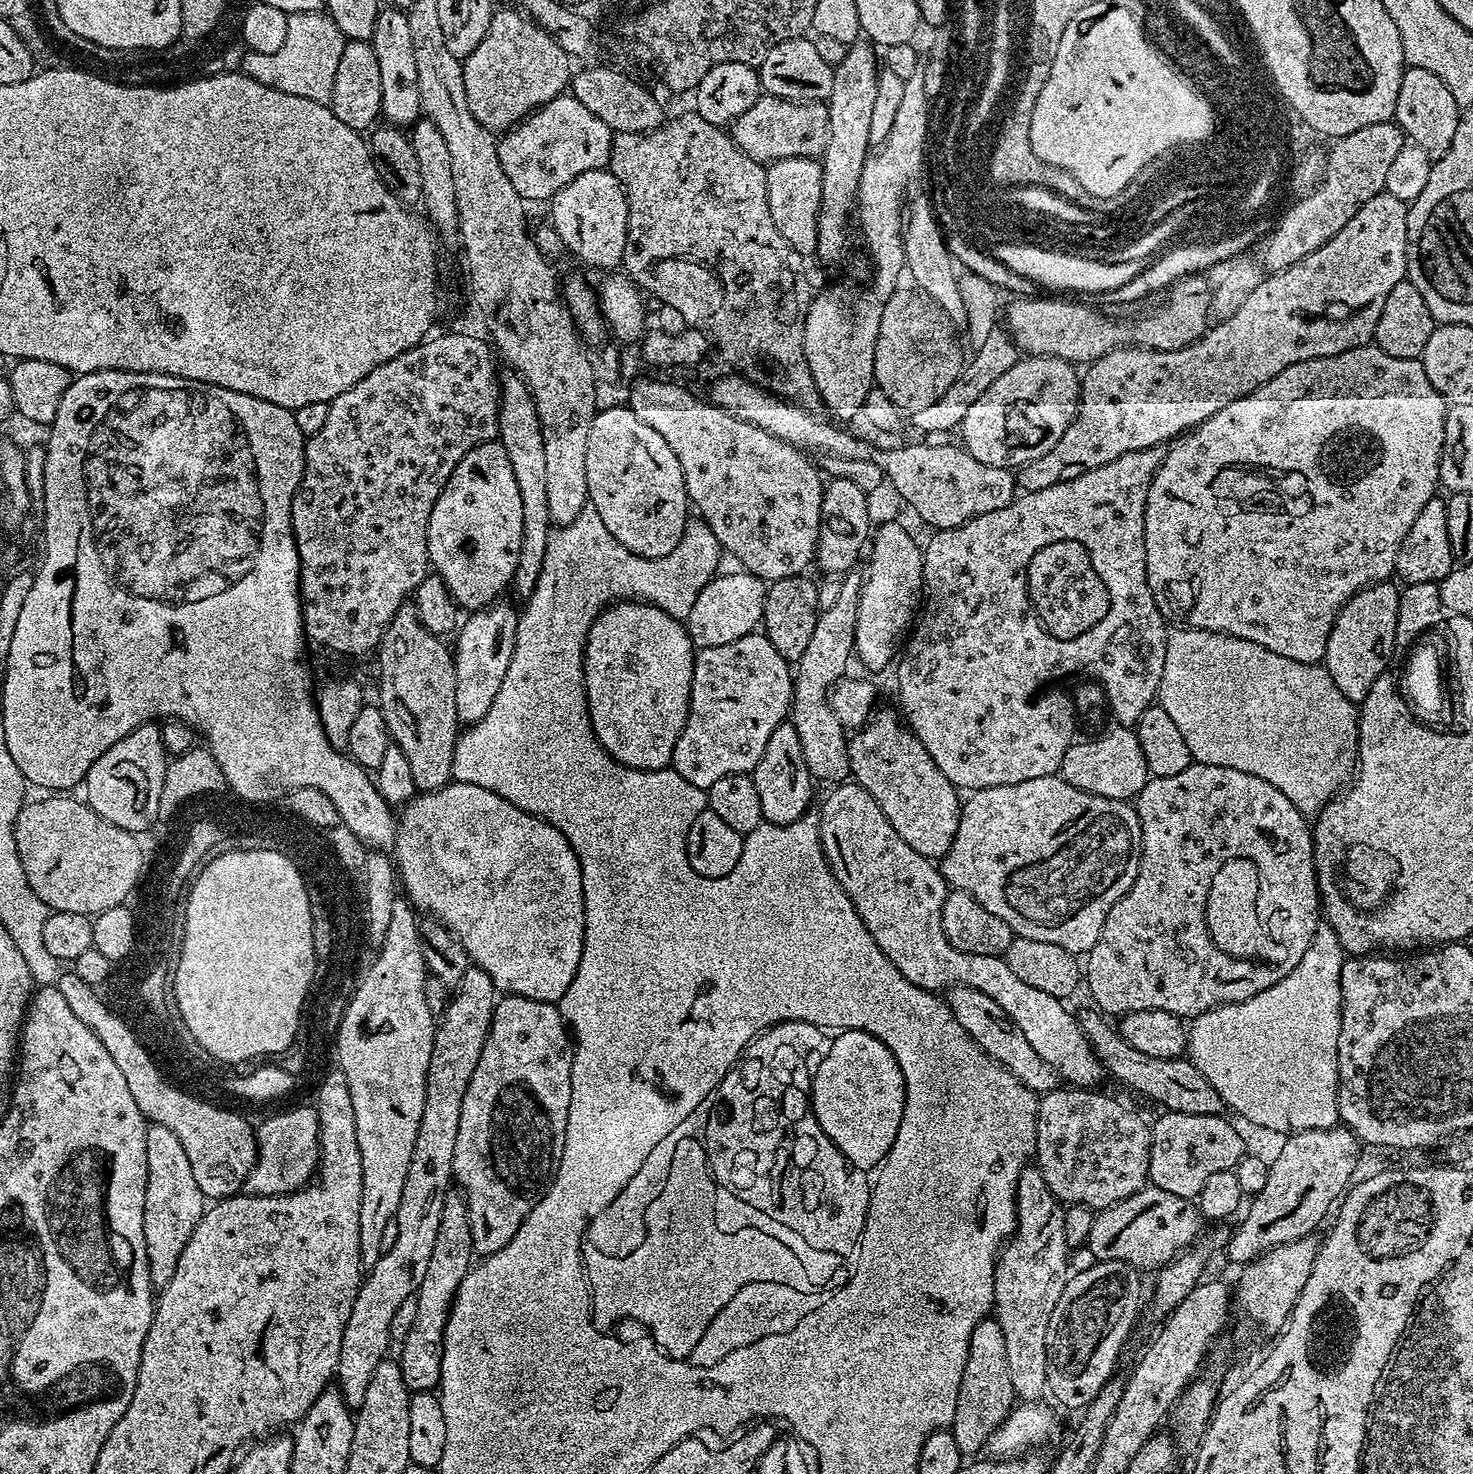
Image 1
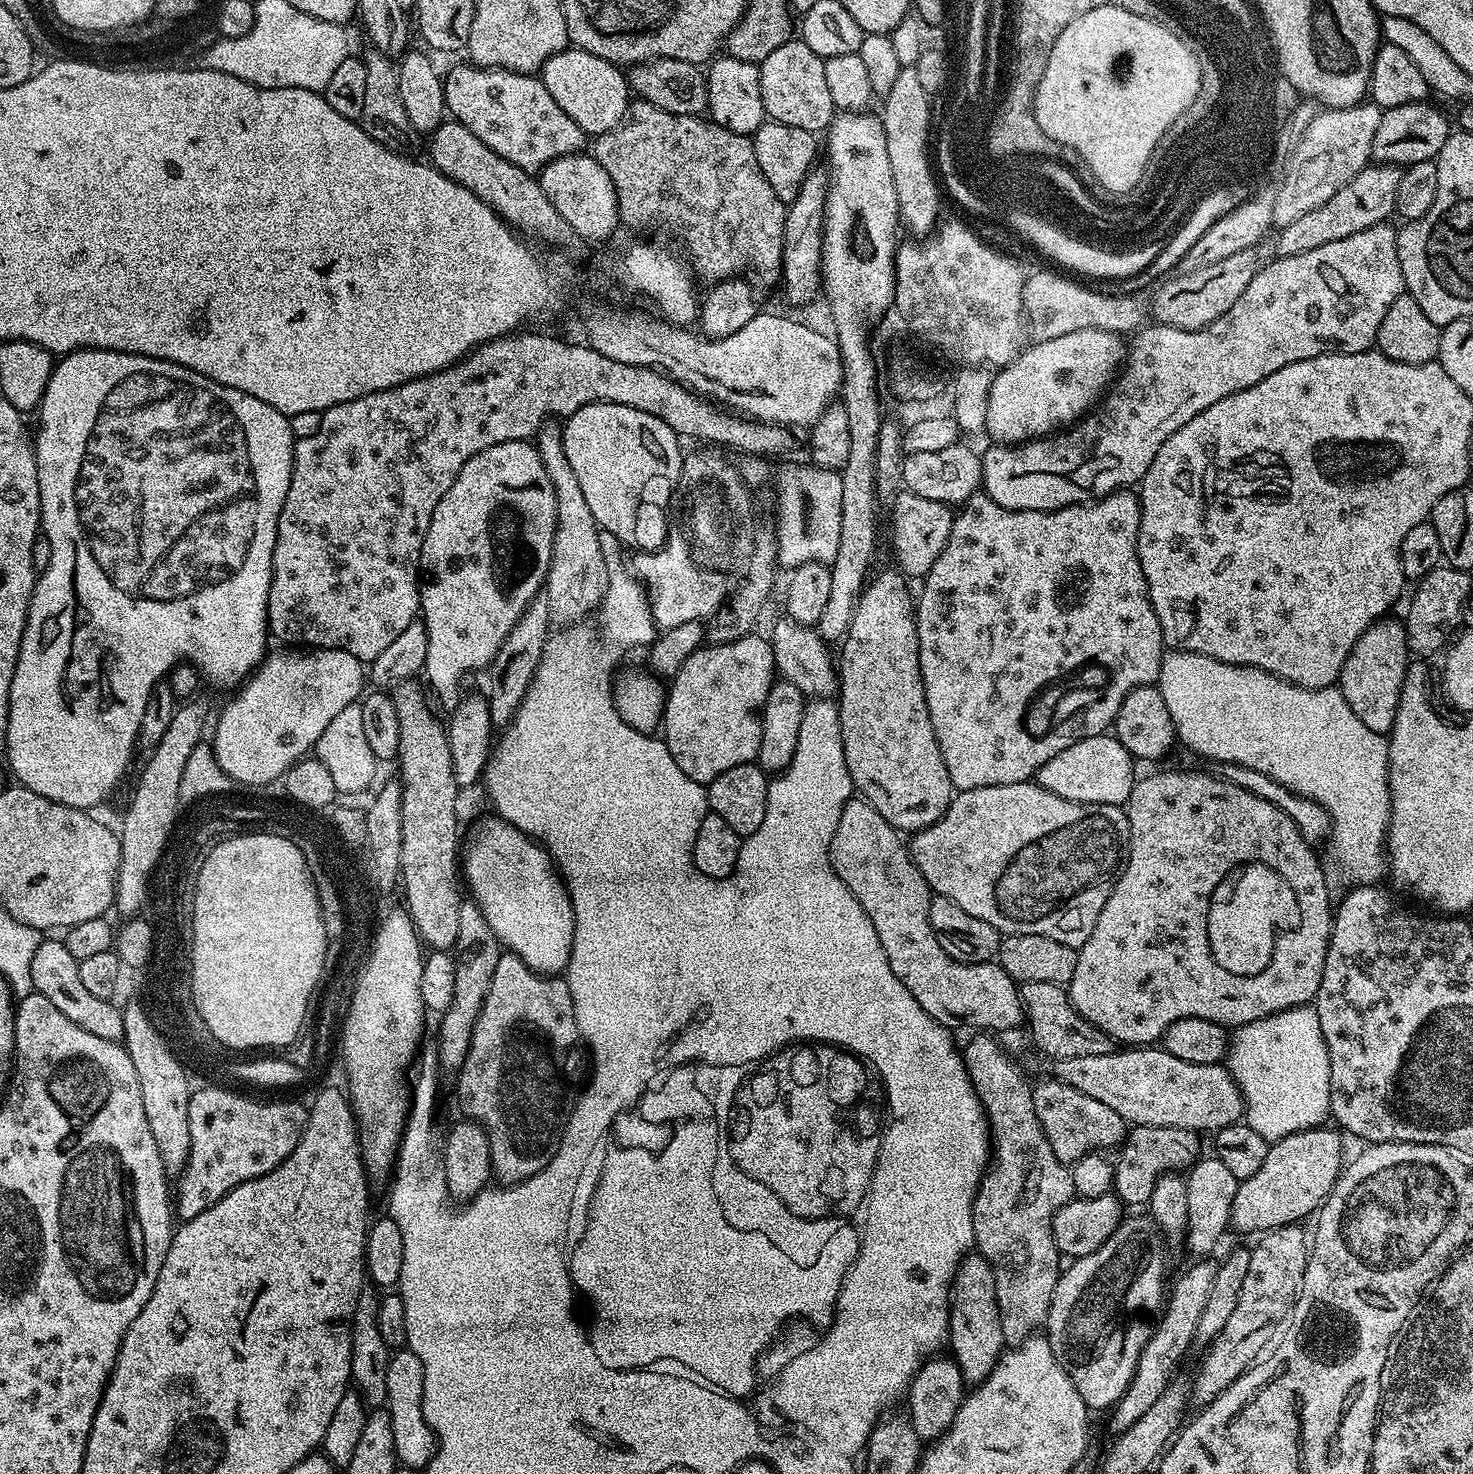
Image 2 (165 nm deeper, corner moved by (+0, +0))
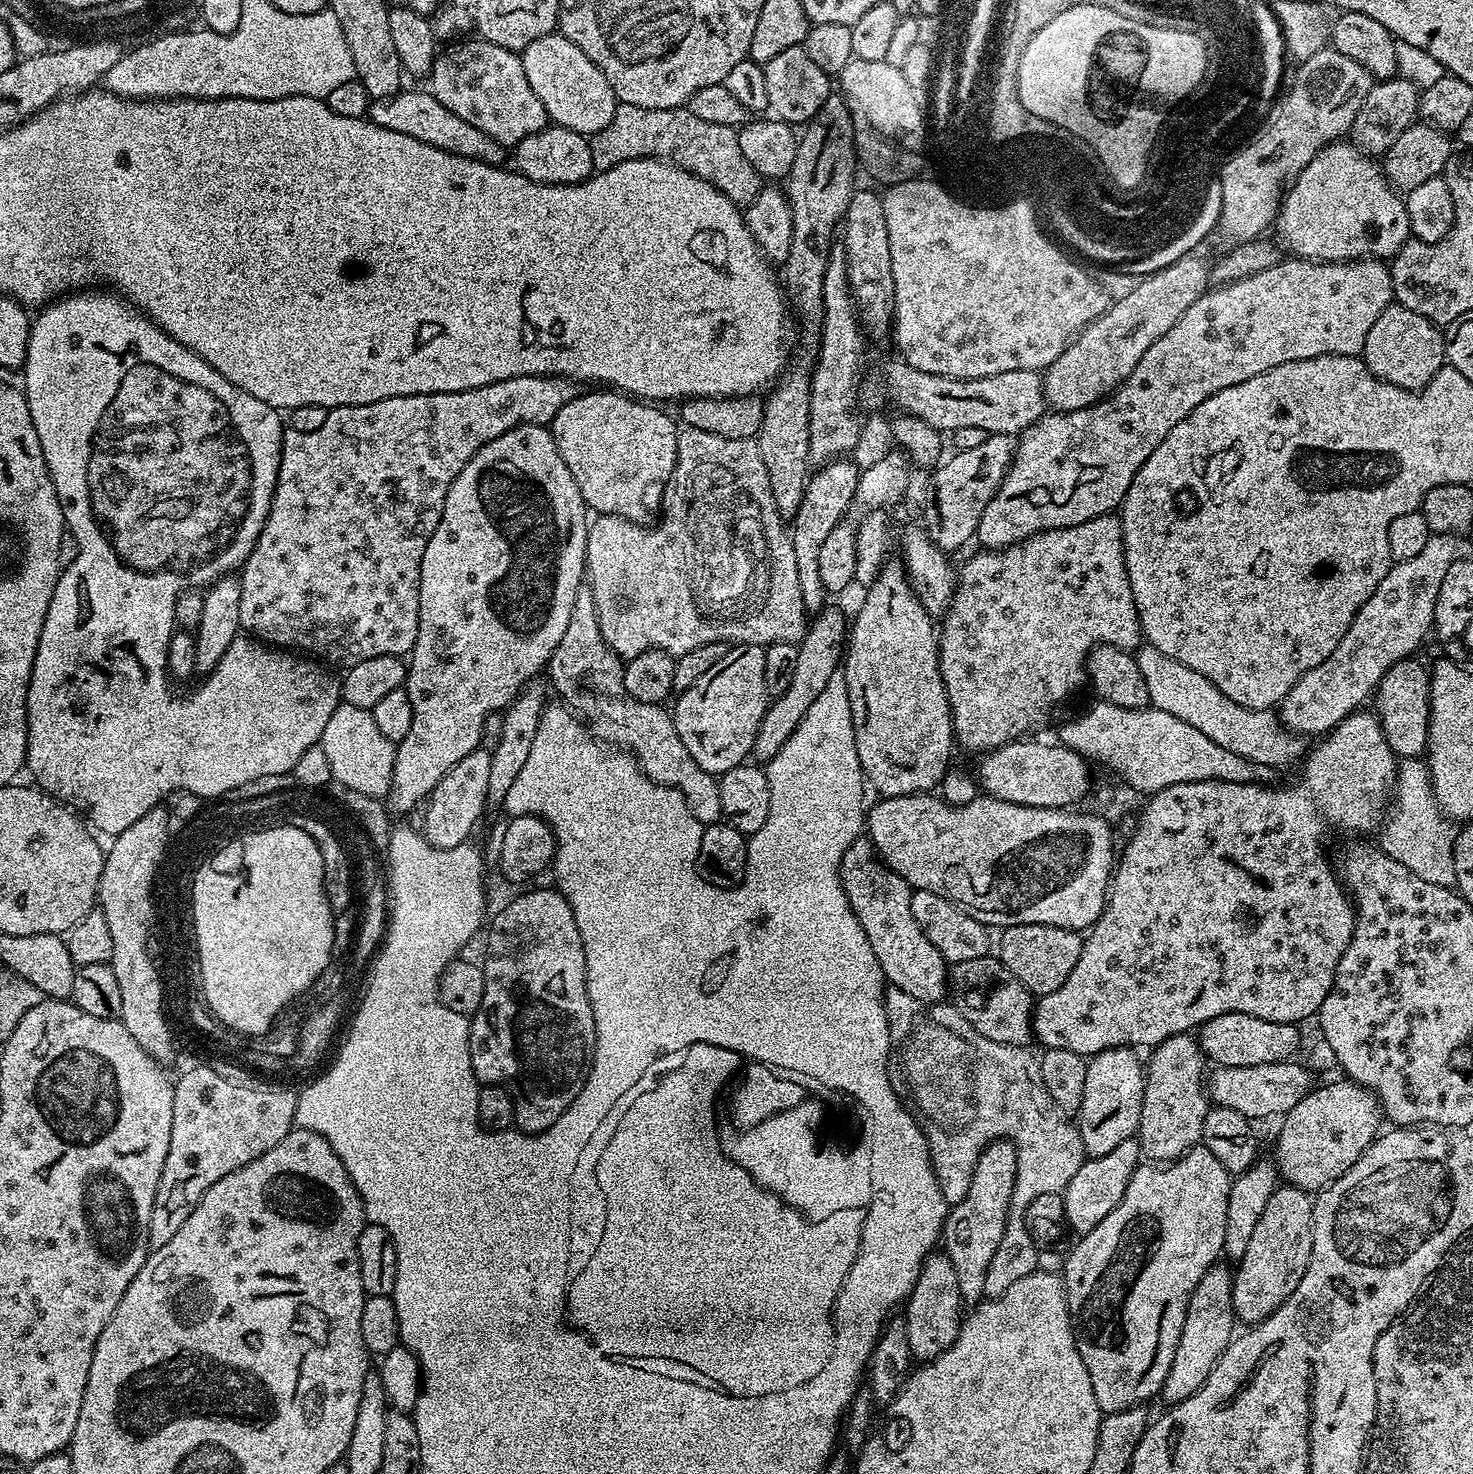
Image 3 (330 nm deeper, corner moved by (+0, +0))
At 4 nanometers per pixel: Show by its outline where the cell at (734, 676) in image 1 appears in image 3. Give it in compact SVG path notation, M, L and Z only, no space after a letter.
M763 644L729 647L728 653L718 658L694 686L675 697L676 708L671 709L671 714L678 738L690 750L690 758L711 776L718 778L753 755L755 736L770 703L764 677L764 650Z

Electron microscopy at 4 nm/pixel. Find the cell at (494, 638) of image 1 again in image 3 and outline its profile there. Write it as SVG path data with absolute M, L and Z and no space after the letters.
M477 750L466 754L466 758L462 758L462 762L454 762L454 766L446 770L442 782L434 786L422 808L424 811L422 834L433 848L459 848L475 830L480 814L484 808L486 809L491 757L491 751L488 750Z

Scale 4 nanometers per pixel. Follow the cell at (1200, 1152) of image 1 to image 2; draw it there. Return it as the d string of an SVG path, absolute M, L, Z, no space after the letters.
M1136 1126L1125 1135L1123 1144L1119 1145L1120 1157L1114 1160L1115 1172L1112 1187L1114 1195L1121 1205L1147 1205L1152 1196L1158 1178L1177 1170L1191 1169L1198 1159L1200 1144L1197 1133L1187 1132L1181 1128L1166 1126Z

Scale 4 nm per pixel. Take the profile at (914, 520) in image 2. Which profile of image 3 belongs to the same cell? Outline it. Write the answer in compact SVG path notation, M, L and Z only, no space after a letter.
M988 434L980 438L973 448L964 448L949 460L947 457L929 475L933 476L928 480L928 493L924 496L922 524L943 552L955 553L955 548L962 547L968 539L971 541L975 537L982 510L990 506L990 498L994 498L1002 486L1015 451L1016 440L1013 437Z

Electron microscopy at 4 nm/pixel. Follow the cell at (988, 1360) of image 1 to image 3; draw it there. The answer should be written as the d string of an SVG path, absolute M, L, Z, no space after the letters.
M996 1140L982 1150L970 1178L970 1190L966 1190L962 1202L951 1205L944 1219L942 1252L950 1258L950 1266L954 1266L954 1274L958 1276L961 1301L985 1299L986 1270L990 1268L990 1258L994 1258L994 1250L998 1250L1004 1237L1015 1185L1016 1147L1011 1140Z

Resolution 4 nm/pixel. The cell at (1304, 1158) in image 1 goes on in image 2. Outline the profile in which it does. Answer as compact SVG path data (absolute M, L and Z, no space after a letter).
M1200 1258L1197 1264L1192 1264L1176 1282L1171 1283L1170 1291L1166 1296L1166 1303L1158 1317L1158 1323L1153 1327L1150 1342L1142 1350L1138 1358L1138 1366L1134 1370L1134 1378L1130 1378L1130 1386L1126 1394L1117 1404L1112 1405L1108 1416L1108 1428L1112 1434L1125 1432L1154 1402L1158 1402L1158 1397L1162 1395L1162 1390L1174 1379L1176 1366L1180 1358L1187 1352L1188 1346L1192 1346L1198 1326L1198 1317L1202 1314L1202 1309L1206 1307L1206 1301L1210 1295L1210 1289L1214 1286L1214 1274L1218 1264L1212 1258Z

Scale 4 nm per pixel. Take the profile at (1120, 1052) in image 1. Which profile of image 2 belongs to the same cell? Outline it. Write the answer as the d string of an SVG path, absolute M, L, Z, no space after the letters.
M1026 982L1019 985L1020 1003L1024 1005L1026 1029L1032 1035L1036 1048L1052 1060L1062 1058L1086 1058L1086 1054L1106 1054L1113 1051L1114 1042L1102 1030L1098 1030L1068 1001L1068 993L1054 982Z

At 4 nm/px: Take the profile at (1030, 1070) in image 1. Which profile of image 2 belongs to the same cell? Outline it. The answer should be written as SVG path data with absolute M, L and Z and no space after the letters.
M1128 1046L1106 1054L1086 1054L1086 1058L1052 1060L1050 1066L1055 1079L1090 1094L1102 1106L1110 1106L1132 1126L1166 1126L1215 1134L1245 1119L1244 1096L1223 1063L1182 1062L1162 1046Z

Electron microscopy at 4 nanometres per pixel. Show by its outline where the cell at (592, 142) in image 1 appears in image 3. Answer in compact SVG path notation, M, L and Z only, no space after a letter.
M483 38L456 44L439 53L430 73L430 91L446 110L454 110L458 118L466 118L470 126L478 126L482 134L490 134L505 150L515 149L522 138L549 127L546 106L530 90L526 70L519 52L511 52Z

